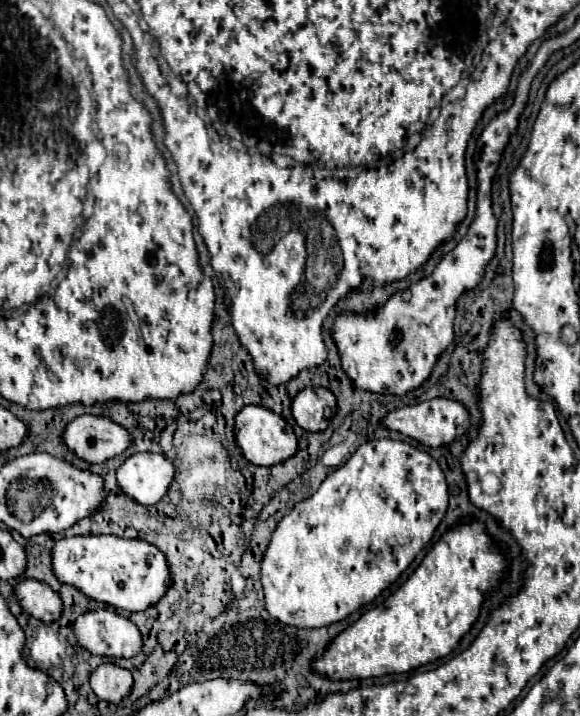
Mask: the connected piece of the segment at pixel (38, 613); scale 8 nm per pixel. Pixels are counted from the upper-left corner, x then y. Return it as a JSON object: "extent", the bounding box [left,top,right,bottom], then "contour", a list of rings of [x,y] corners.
{"extent":[15,578,63,622],"contour":[[[27,578],[27,580],[21,580],[15,590],[19,594],[19,602],[23,610],[29,612],[31,616],[43,622],[55,622],[61,618],[63,602],[59,600],[59,594],[51,590],[45,582]]]}

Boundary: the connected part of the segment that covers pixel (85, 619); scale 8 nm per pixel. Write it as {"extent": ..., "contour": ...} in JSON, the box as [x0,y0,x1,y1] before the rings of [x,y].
{"extent":[75,610,143,658],"contour":[[[109,610],[85,612],[75,620],[77,642],[91,654],[131,658],[143,648],[139,628],[125,616]]]}

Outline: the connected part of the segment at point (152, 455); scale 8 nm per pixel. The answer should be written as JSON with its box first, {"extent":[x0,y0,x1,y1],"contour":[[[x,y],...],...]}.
{"extent":[117,452,175,504],"contour":[[[143,452],[129,456],[117,470],[121,490],[139,504],[159,502],[175,476],[175,466],[161,452]]]}

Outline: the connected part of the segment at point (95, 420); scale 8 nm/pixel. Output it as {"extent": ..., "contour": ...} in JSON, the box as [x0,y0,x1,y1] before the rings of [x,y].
{"extent":[63,414,133,464],"contour":[[[83,414],[79,418],[75,418],[73,422],[67,424],[65,432],[63,432],[63,442],[83,460],[97,464],[97,462],[105,462],[107,458],[113,458],[121,452],[125,452],[131,444],[133,444],[133,436],[127,428],[123,428],[121,424],[115,424],[111,418],[107,416],[91,416],[91,414]]]}

